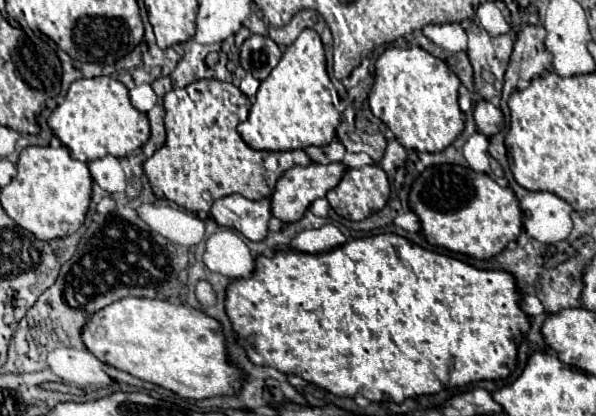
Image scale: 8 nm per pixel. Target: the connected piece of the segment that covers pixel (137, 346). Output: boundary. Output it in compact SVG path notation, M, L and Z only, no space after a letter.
M146 297L118 299L88 319L82 341L102 363L170 389L184 399L232 395L240 389L240 371L234 363L228 363L220 323L182 303Z

